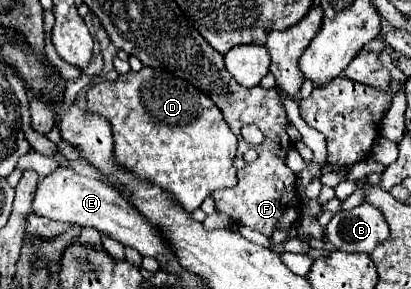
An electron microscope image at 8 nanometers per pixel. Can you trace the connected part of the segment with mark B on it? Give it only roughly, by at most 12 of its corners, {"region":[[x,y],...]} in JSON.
{"region":[[364,202],[338,212],[328,240],[344,252],[372,252],[390,234]]}

